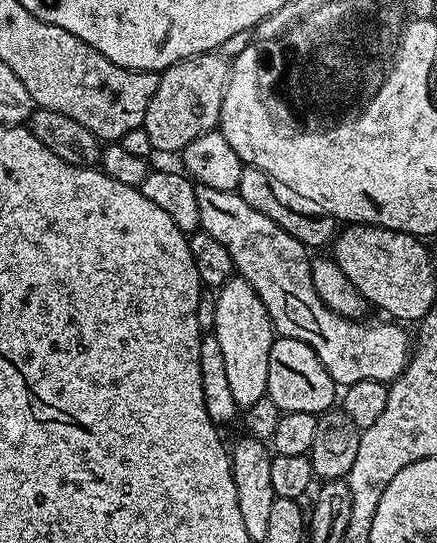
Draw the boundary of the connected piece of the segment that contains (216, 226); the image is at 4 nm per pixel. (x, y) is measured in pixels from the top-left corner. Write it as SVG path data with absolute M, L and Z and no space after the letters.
M197 184L195 199L199 202L200 231L211 234L231 254L236 275L249 283L267 306L276 335L307 342L339 386L368 380L389 384L409 365L410 333L408 336L397 322L348 320L329 309L315 294L310 253L283 226L271 222L267 214L259 214L255 206L247 206L237 191L211 190L211 186Z

